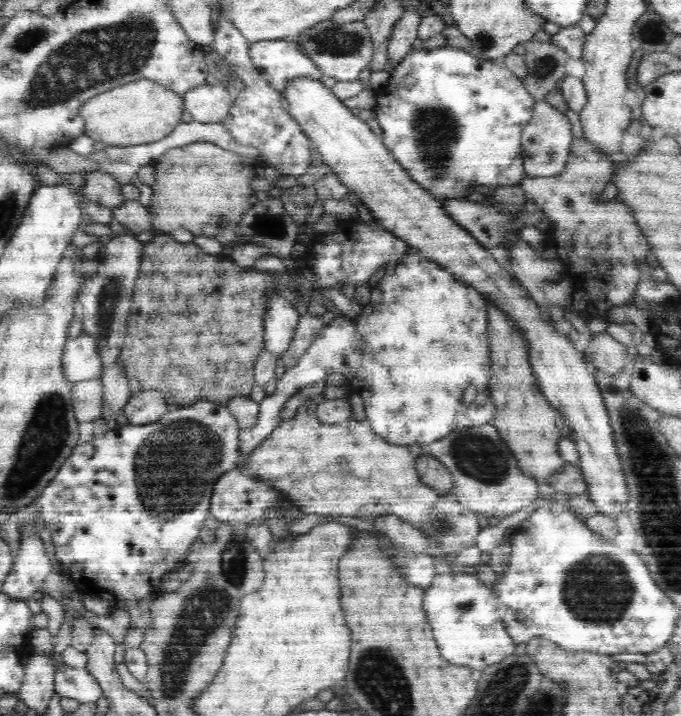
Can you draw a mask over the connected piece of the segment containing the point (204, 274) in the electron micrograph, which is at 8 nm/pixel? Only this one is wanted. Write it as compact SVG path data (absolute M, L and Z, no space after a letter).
M155 230L152 233L152 240L143 243L140 274L133 286L132 312L118 360L129 380L131 394L157 390L166 398L167 404L177 404L179 407L193 405L202 399L211 399L227 406L234 396L249 396L255 385L255 362L264 344L264 314L271 295L277 292L294 306L301 297L306 302L310 298L319 303L325 297L304 279L304 275L295 276L287 272L291 283L286 284L282 282L282 276L254 268L240 268L227 256L207 254L193 242L179 243L168 232Z

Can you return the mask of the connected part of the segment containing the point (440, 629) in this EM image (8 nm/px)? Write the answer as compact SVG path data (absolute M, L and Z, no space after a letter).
M446 570L439 571L431 584L424 592L424 610L446 660L472 670L484 670L515 654L516 643L500 619L492 589L474 574L448 574Z

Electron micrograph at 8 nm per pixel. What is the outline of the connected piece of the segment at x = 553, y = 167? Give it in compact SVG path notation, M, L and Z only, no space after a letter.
M546 100L535 102L534 114L521 134L522 156L525 174L528 177L552 177L566 168L573 136L570 121L565 113Z

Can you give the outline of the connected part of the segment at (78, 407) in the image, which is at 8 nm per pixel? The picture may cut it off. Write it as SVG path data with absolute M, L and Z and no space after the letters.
M100 377L80 379L71 394L73 411L78 422L93 422L101 416L104 383Z

